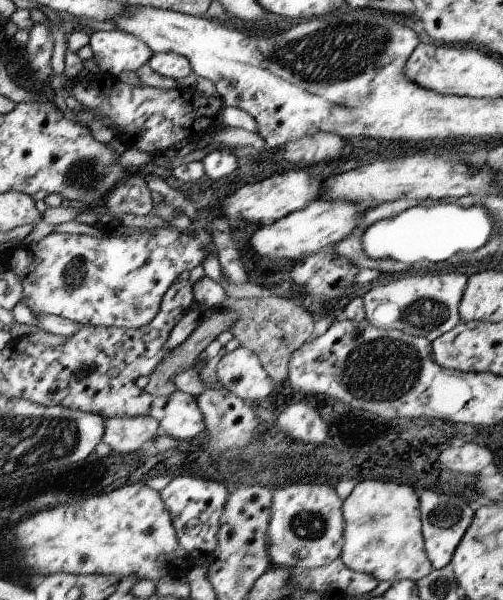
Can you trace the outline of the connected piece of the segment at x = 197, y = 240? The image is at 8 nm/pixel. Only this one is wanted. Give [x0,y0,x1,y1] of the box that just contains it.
[21,209,215,329]

